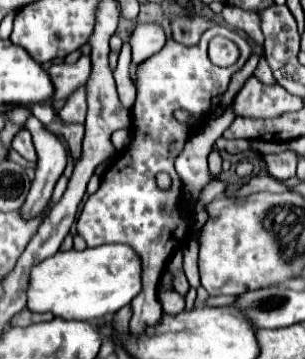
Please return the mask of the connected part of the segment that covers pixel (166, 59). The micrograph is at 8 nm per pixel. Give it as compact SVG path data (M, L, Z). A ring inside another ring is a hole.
M215 25L203 33L197 45L187 47L179 45L177 41L167 41L159 53L151 55L137 67L137 101L131 111L133 127L129 127L131 143L127 151L119 151L113 163L107 167L97 193L85 201L83 211L75 223L75 229L85 239L87 247L99 247L103 243L127 243L139 253L139 257L143 257L143 291L131 301L133 315L129 321L129 331L133 337L141 337L145 329L159 325L163 315L163 309L157 301L159 279L165 271L167 259L179 247L187 245L191 231L187 211L181 207L183 183L173 169L173 159L183 151L183 145L201 127L201 119L205 119L205 113L213 107L213 97L227 91L233 73L241 71L249 57L251 43L245 37L241 37L237 31ZM213 35L223 35L239 47L241 57L233 67L223 69L209 61L207 45ZM175 109L185 109L191 119L179 123L173 117ZM159 171L169 173L169 177L173 179L173 187L169 191L161 191L157 187L155 175Z

